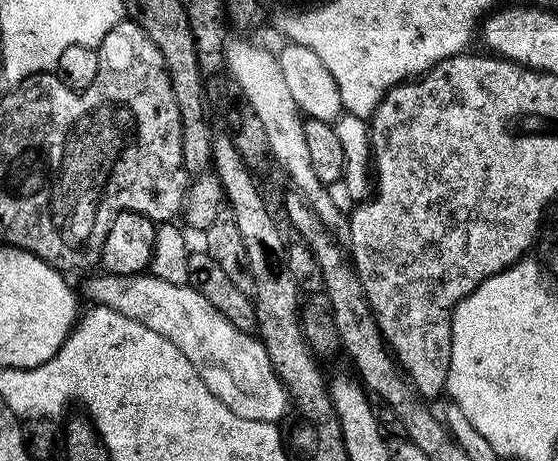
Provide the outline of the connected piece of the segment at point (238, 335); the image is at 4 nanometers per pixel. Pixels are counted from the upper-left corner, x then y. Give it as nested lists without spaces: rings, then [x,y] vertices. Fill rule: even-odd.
[[[105,273],[100,276],[93,277],[89,281],[89,293],[94,297],[92,300],[98,305],[109,305],[115,311],[127,315],[129,319],[135,319],[135,323],[143,323],[143,327],[151,327],[155,335],[163,335],[163,339],[175,343],[175,347],[179,347],[179,351],[187,355],[191,367],[195,367],[199,379],[203,379],[211,395],[215,395],[228,409],[235,411],[239,419],[277,423],[285,412],[290,412],[289,391],[271,367],[271,359],[261,340],[252,332],[241,329],[223,316],[208,299],[193,289],[192,284],[163,283],[163,279],[152,275],[116,277]]]

